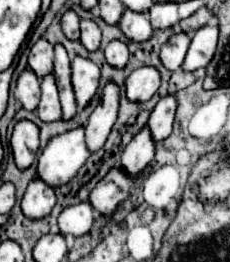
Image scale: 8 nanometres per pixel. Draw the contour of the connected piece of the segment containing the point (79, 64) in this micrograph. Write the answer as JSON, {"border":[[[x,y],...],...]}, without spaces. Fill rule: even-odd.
{"border":[[[75,57],[71,61],[73,71],[73,91],[77,99],[77,109],[85,109],[97,93],[99,87],[99,67],[91,59]]]}

